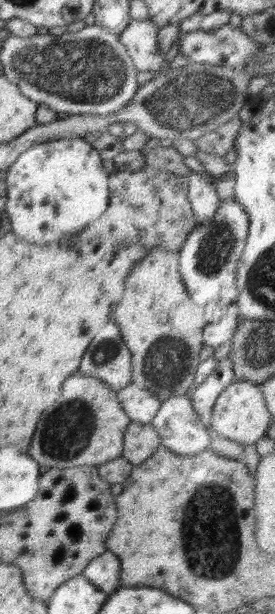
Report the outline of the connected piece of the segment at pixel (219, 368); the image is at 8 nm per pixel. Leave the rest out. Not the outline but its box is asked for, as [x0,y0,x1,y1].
[191,358,233,433]

